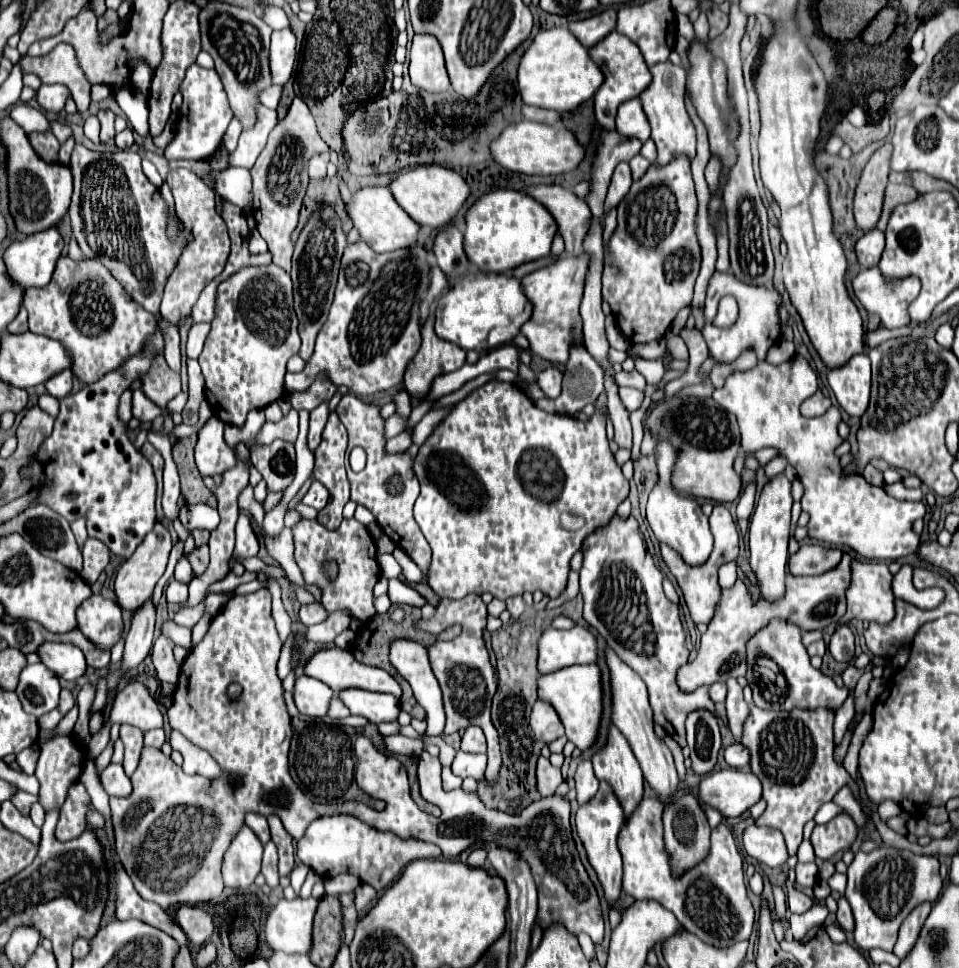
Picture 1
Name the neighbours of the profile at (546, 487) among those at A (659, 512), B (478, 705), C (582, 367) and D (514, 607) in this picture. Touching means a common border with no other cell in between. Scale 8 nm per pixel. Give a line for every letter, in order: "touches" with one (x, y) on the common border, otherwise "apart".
A: apart
B: touches (461, 598)
C: touches (553, 413)
D: touches (513, 596)

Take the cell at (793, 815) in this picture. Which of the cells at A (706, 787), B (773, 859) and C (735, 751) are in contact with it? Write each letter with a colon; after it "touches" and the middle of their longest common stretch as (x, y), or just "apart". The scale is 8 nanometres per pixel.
A: touches (759, 781)
B: touches (778, 832)
C: touches (750, 753)

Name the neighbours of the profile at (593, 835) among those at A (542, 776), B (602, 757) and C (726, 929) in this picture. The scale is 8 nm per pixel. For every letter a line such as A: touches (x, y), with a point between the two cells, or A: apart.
A: apart
B: touches (615, 797)
C: touches (621, 855)

